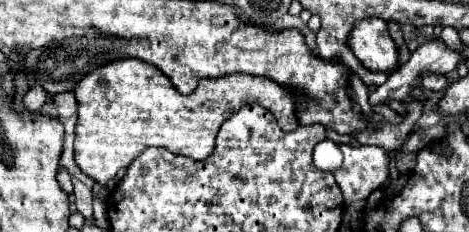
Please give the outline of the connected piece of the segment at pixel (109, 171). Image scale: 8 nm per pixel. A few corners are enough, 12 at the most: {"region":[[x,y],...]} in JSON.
{"region":[[151,64],[83,76],[75,162],[107,186],[145,148],[205,160],[245,104],[299,126],[269,78],[203,78],[179,94]]}

